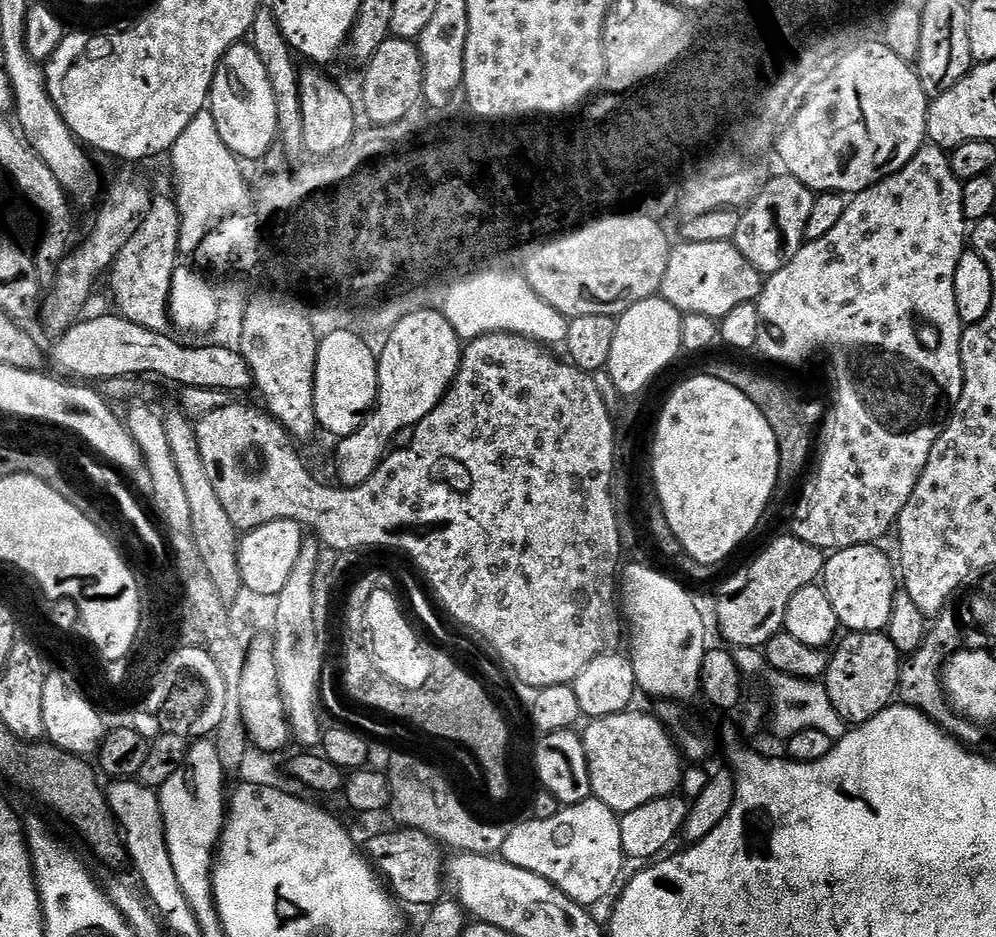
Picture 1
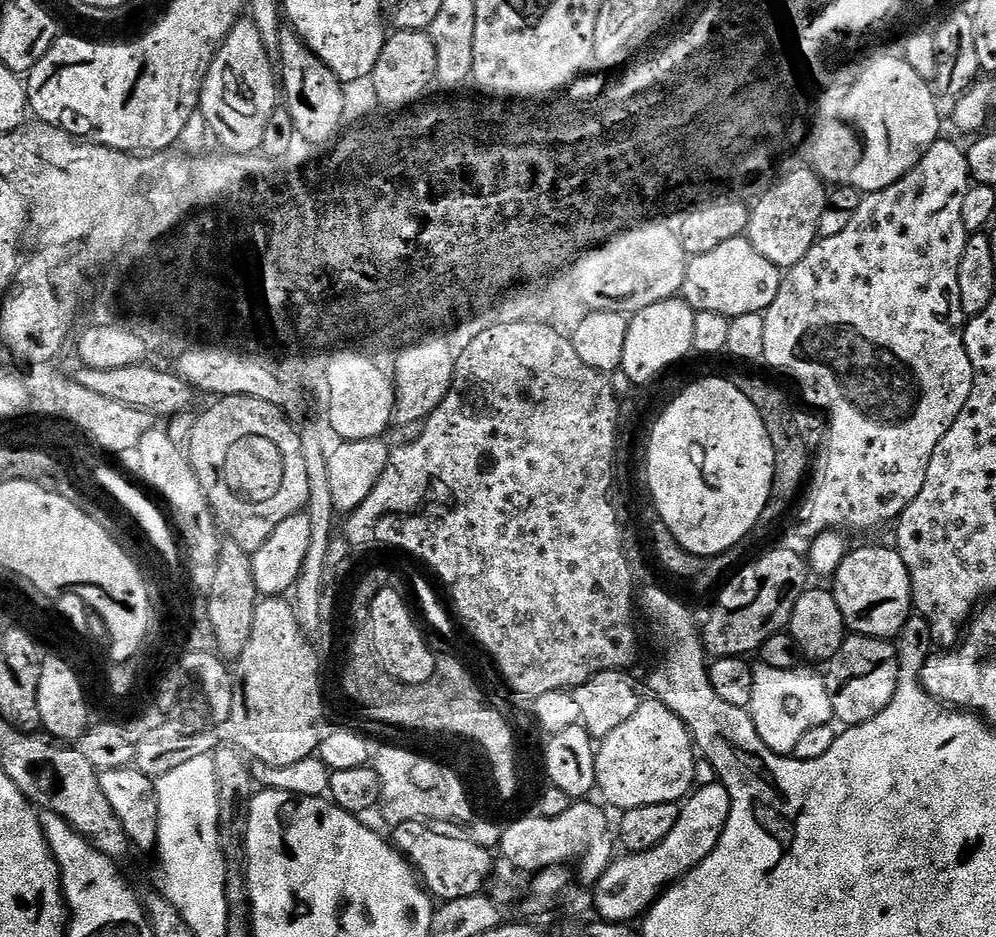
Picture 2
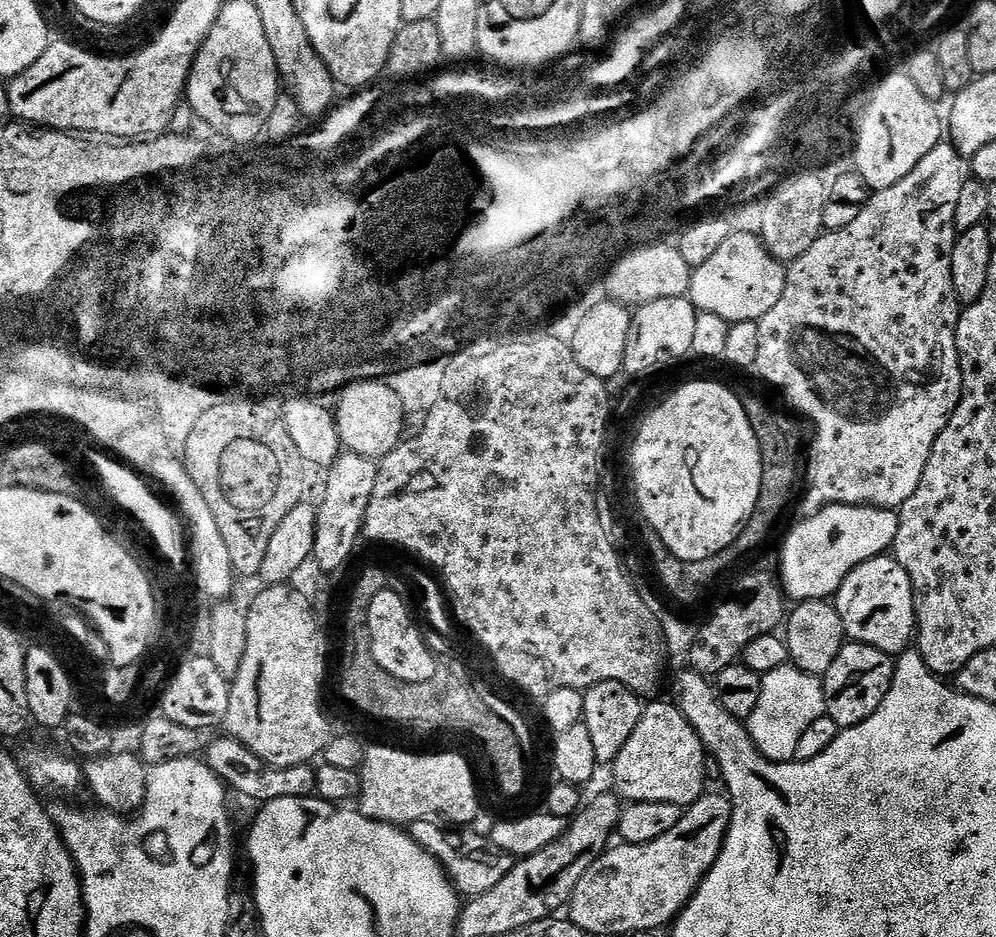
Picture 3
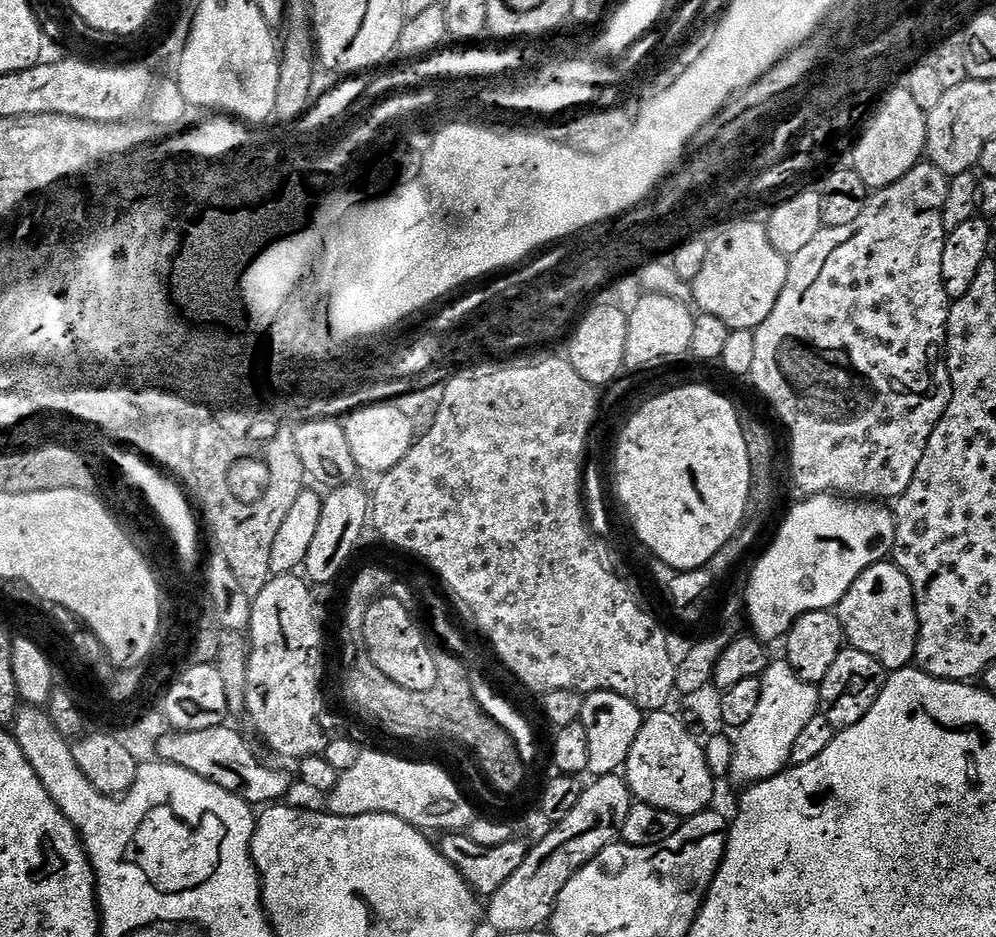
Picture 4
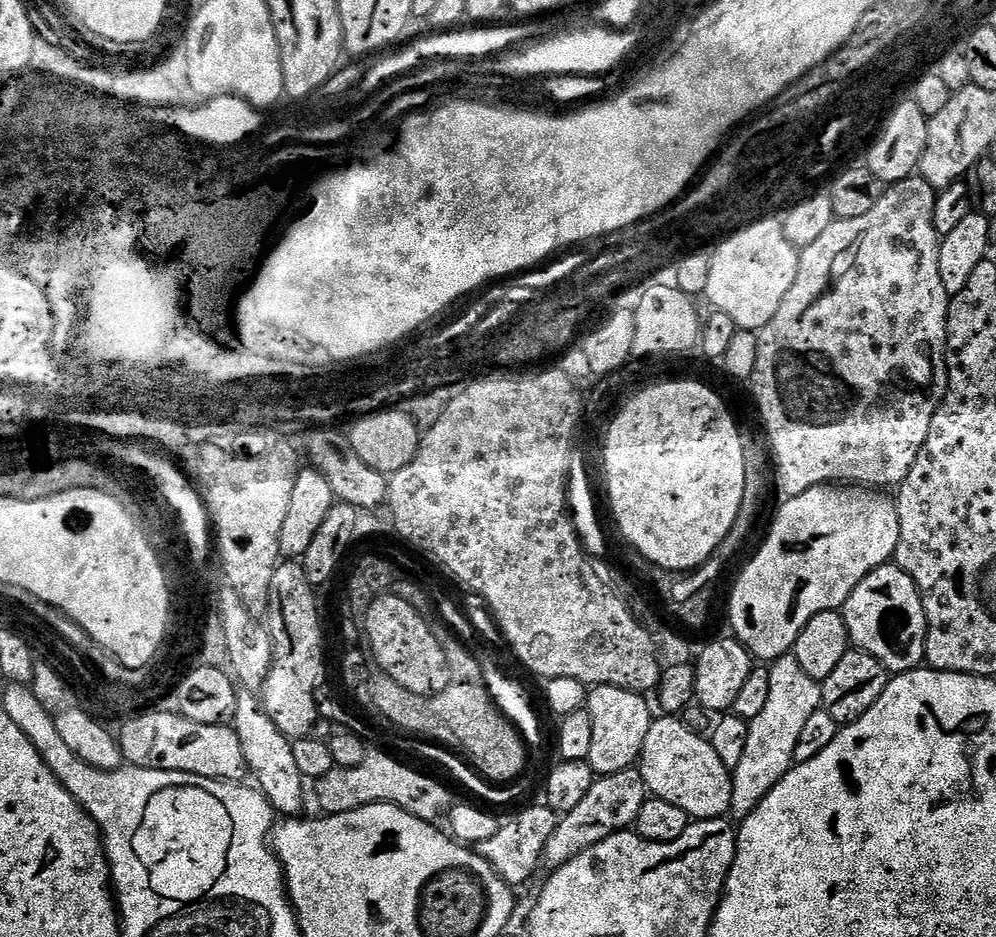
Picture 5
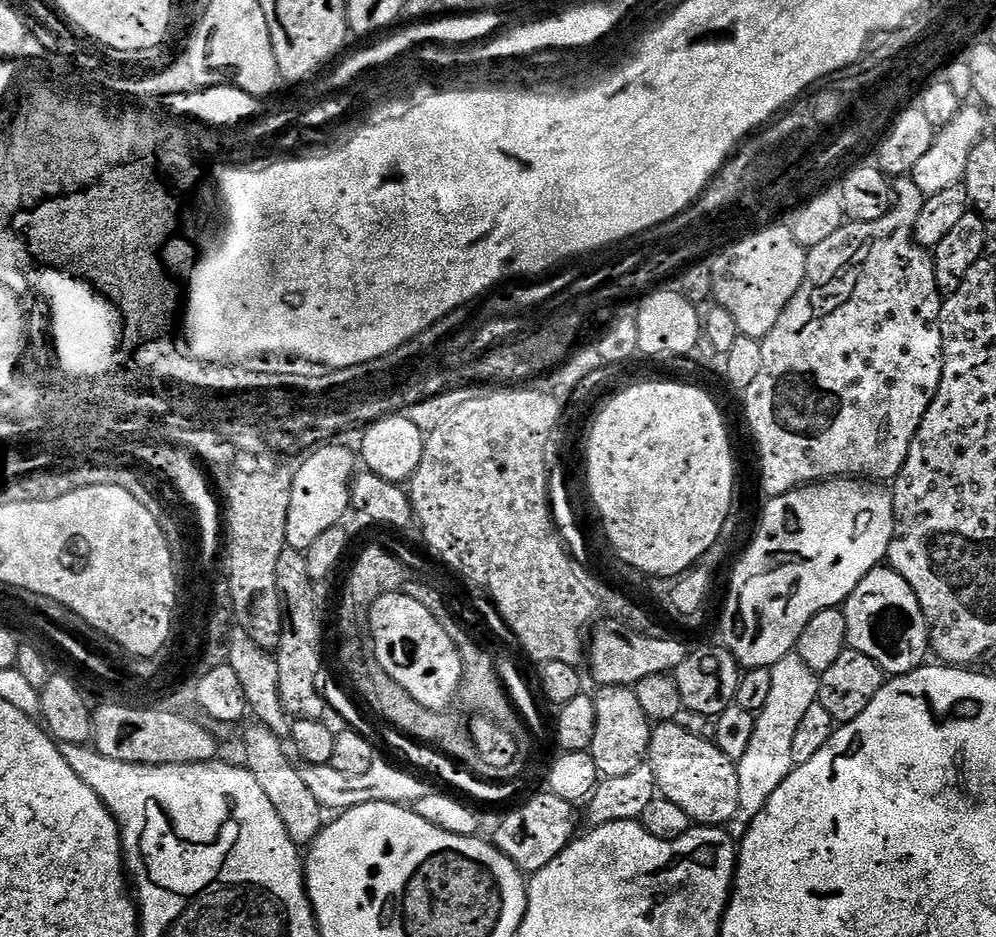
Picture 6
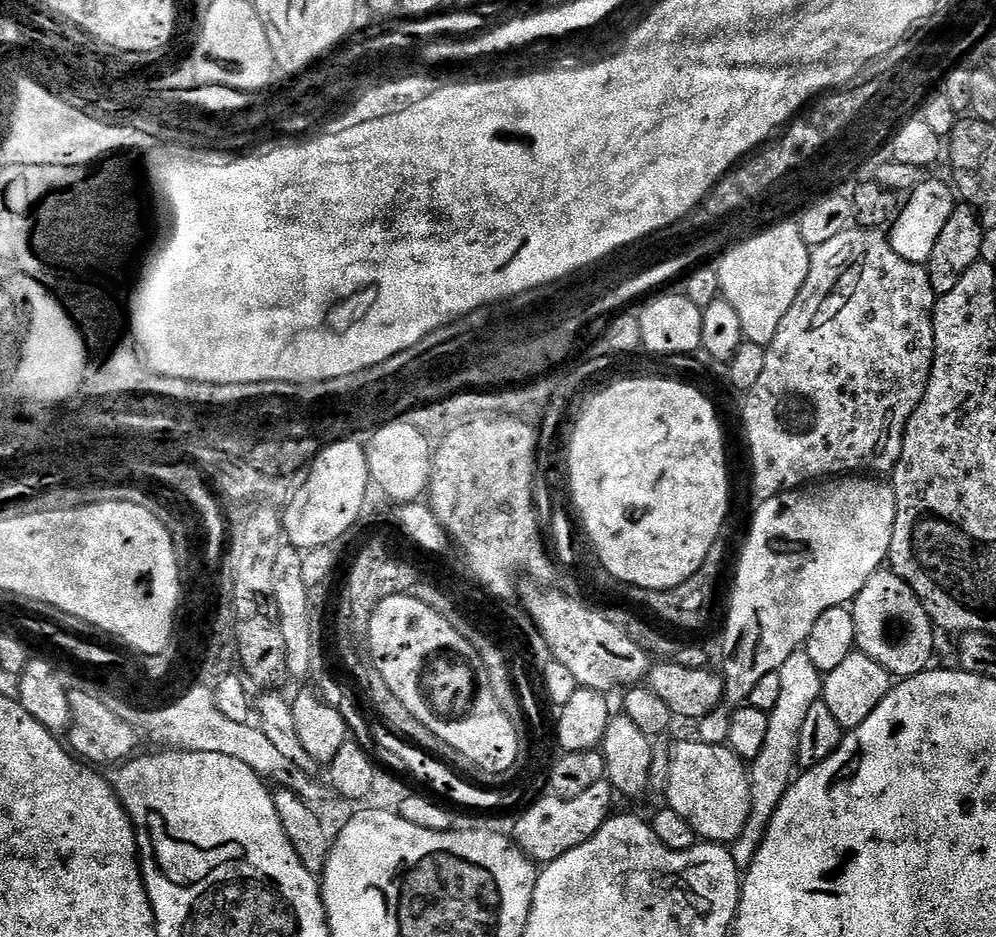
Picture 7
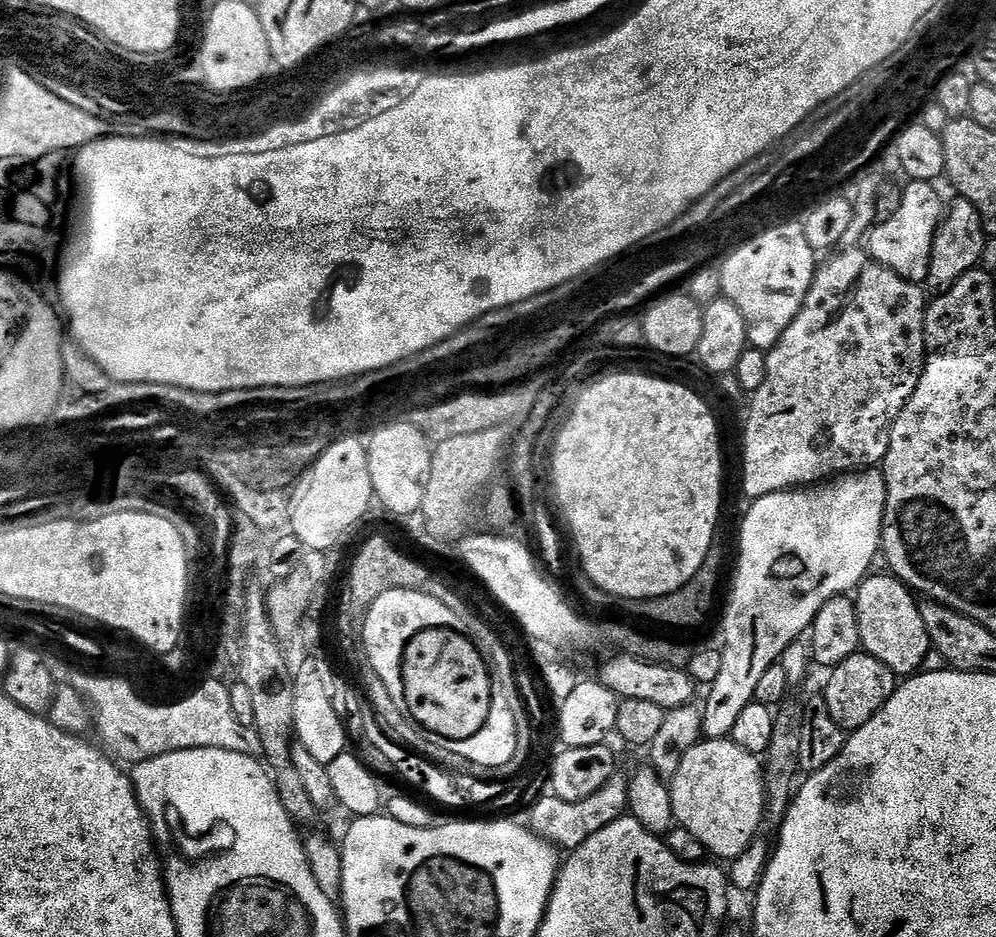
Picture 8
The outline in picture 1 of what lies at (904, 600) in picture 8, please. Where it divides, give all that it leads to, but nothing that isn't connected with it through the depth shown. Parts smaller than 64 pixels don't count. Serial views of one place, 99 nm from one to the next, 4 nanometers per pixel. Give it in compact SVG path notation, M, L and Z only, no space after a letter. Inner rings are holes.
M876 544L837 548L824 561L824 593L834 606L841 625L848 632L882 632L887 629L898 591L898 572L894 560Z

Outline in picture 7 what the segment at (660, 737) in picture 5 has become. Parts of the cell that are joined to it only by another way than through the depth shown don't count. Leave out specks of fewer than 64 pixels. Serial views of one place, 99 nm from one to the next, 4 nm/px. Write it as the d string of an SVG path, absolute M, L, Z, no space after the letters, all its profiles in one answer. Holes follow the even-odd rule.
M691 738L680 744L670 752L668 762L668 790L666 793L667 807L678 810L690 826L694 826L697 837L709 844L723 844L730 846L742 834L742 826L746 826L746 818L750 818L752 809L752 778L750 768L732 753L732 749L725 745L706 745L696 738Z

